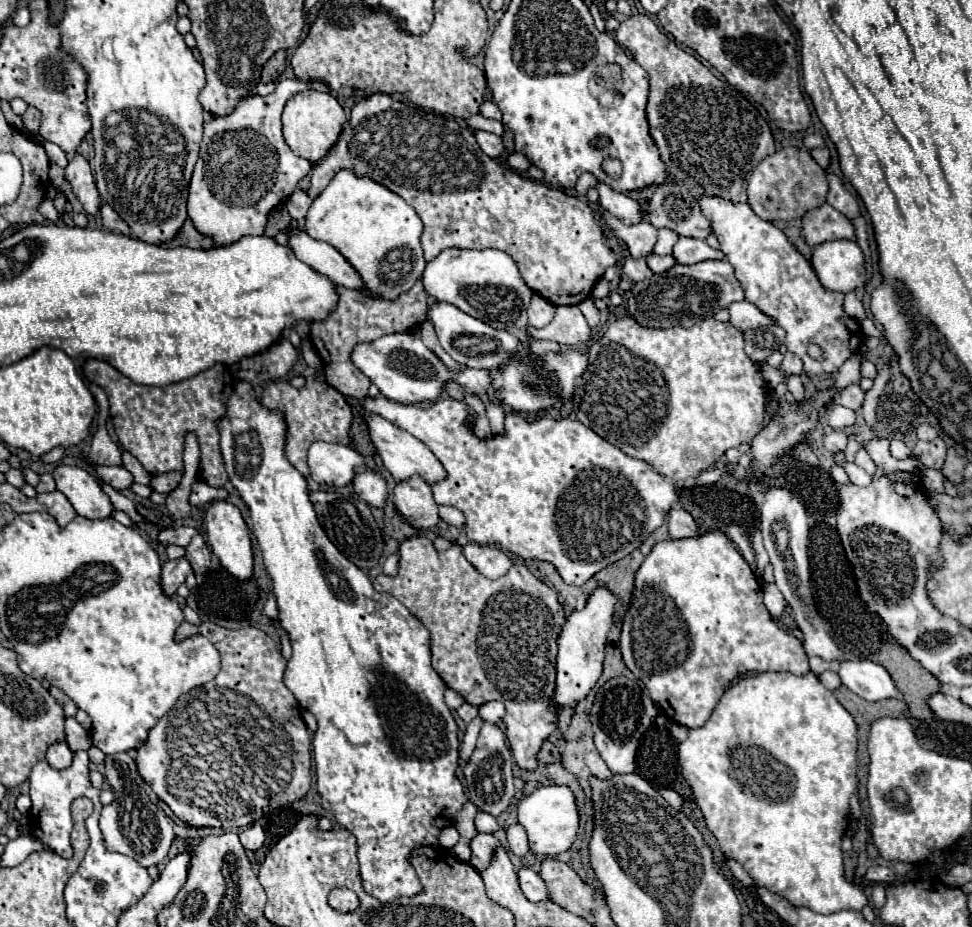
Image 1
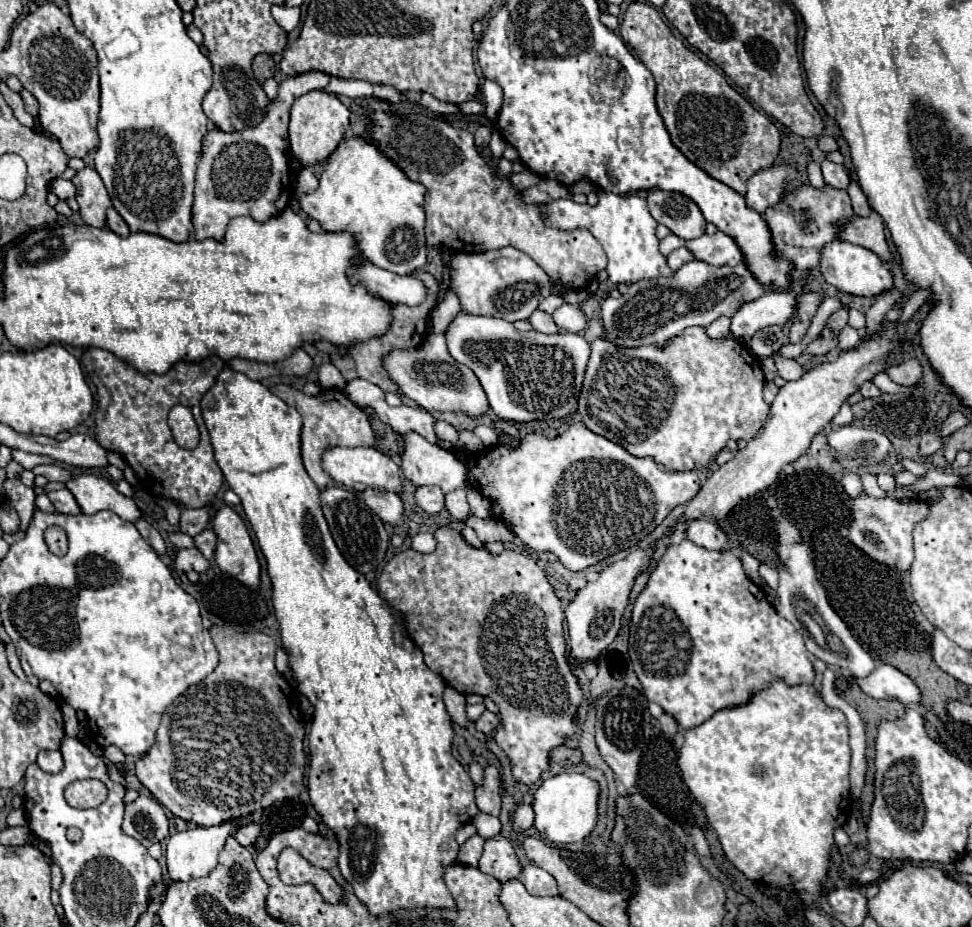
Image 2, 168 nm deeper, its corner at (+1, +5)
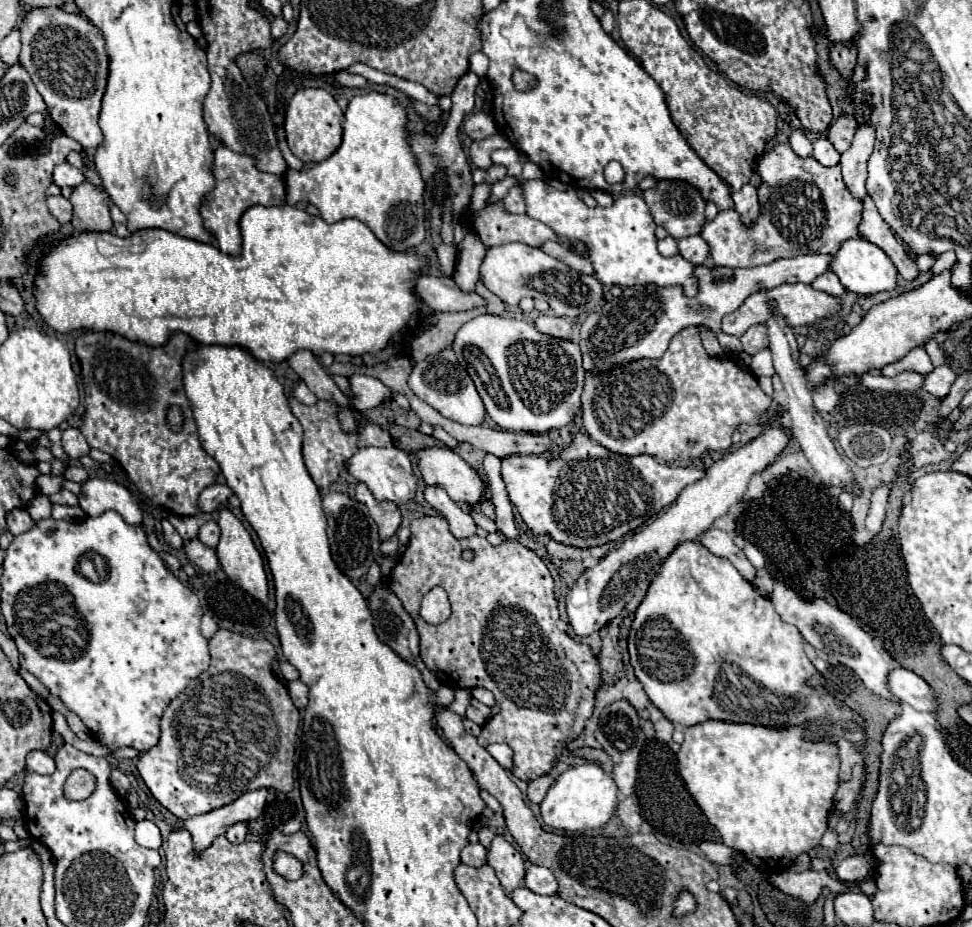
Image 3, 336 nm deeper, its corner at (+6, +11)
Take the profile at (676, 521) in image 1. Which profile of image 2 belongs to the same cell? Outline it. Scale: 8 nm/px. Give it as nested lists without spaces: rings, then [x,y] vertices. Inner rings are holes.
[[[693,519],[687,523],[687,531],[685,531],[687,539],[693,541],[699,547],[705,549],[729,549],[729,541],[727,535],[719,529],[717,523],[705,521],[705,519]]]

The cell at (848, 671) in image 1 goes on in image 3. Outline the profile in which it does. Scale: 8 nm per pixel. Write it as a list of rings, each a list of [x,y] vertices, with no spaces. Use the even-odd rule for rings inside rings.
[[[904,667],[892,669],[892,673],[888,675],[888,687],[892,689],[892,693],[896,697],[900,697],[902,701],[906,701],[908,705],[912,705],[918,711],[936,713],[936,709],[938,709],[934,689],[914,671],[908,671]]]

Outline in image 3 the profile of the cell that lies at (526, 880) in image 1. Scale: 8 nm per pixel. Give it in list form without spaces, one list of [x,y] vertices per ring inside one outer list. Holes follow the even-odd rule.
[[[532,863],[528,865],[524,885],[538,895],[556,895],[556,889],[558,889],[558,883],[552,871],[540,865],[532,865]]]

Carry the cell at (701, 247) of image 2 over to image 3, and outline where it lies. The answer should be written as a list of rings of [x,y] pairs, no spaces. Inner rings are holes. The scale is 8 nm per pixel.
[[[778,143],[772,151],[764,151],[758,157],[758,167],[760,179],[766,181],[770,189],[770,197],[760,211],[754,235],[742,225],[734,209],[720,211],[700,233],[710,245],[710,257],[716,267],[756,267],[782,257],[810,253],[834,255],[842,241],[860,237],[858,223],[862,217],[862,201],[846,187],[840,165],[824,167],[814,157],[798,157],[788,143]]]

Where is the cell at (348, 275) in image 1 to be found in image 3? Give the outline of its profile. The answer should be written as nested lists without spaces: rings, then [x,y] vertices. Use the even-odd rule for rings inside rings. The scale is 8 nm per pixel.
[[[422,275],[416,281],[416,291],[432,311],[468,311],[486,305],[478,293],[464,293],[452,277]]]

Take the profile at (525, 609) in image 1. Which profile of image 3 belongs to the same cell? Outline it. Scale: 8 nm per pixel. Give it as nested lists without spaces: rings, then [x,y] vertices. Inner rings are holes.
[[[420,517],[420,519],[412,519],[410,531],[412,531],[410,543],[408,543],[406,551],[402,553],[398,565],[392,569],[392,575],[386,579],[386,583],[388,583],[390,591],[394,591],[394,593],[398,595],[398,599],[404,603],[404,609],[406,609],[406,611],[414,617],[414,621],[416,621],[416,627],[418,627],[418,633],[420,633],[420,649],[422,649],[420,655],[422,655],[422,661],[426,663],[426,667],[428,667],[430,671],[436,673],[438,681],[440,681],[442,685],[446,685],[446,687],[452,687],[452,689],[486,687],[486,689],[490,689],[490,691],[494,693],[494,697],[496,697],[496,703],[500,705],[500,713],[494,715],[494,719],[490,719],[490,721],[482,727],[482,733],[478,735],[478,743],[480,743],[482,747],[486,747],[486,745],[490,745],[490,743],[508,743],[508,745],[514,749],[514,771],[512,771],[512,773],[514,773],[518,779],[522,779],[522,781],[530,781],[530,779],[536,779],[536,777],[546,775],[546,773],[556,765],[556,759],[558,759],[560,751],[562,751],[572,739],[576,739],[576,737],[582,733],[584,723],[586,723],[586,719],[590,717],[592,707],[594,707],[594,693],[596,693],[596,689],[602,685],[602,667],[598,665],[598,659],[596,659],[596,655],[592,653],[592,649],[590,649],[588,645],[584,645],[584,643],[574,641],[568,633],[564,633],[564,631],[558,629],[558,607],[556,607],[558,603],[556,603],[556,597],[554,597],[554,579],[552,579],[548,567],[542,563],[542,559],[540,559],[534,551],[522,547],[518,541],[506,539],[500,547],[492,547],[484,537],[478,537],[478,535],[472,535],[472,537],[468,537],[468,539],[456,539],[456,537],[448,531],[448,523],[446,523],[444,517]],[[464,547],[470,547],[470,549],[476,551],[476,557],[474,557],[472,561],[464,561],[464,559],[460,557],[460,551],[462,551]],[[436,585],[440,585],[442,589],[446,589],[448,599],[450,599],[450,603],[452,603],[452,615],[450,615],[448,621],[444,621],[444,623],[440,623],[440,625],[430,625],[430,623],[426,623],[424,619],[420,619],[418,609],[420,609],[422,597],[424,597],[432,587],[436,587]],[[580,647],[584,647],[584,653],[592,653],[592,673],[586,673],[586,671],[584,671],[584,683],[582,683],[582,677],[580,677],[580,671],[578,671],[578,663],[572,661],[570,655],[568,655],[568,653],[580,653]]]

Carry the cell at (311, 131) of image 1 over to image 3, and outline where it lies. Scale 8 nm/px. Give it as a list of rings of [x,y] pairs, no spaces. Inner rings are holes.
[[[298,89],[296,95],[290,99],[286,109],[286,139],[292,153],[302,163],[318,163],[328,159],[342,143],[342,123],[344,113],[338,107],[336,99],[324,89]]]

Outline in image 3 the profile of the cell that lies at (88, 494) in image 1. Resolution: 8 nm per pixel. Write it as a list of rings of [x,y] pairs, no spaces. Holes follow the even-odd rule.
[[[88,479],[82,485],[82,495],[78,499],[80,499],[80,507],[90,517],[98,517],[100,513],[112,509],[120,513],[124,521],[128,521],[130,525],[142,523],[142,511],[138,503],[132,499],[130,491],[120,483],[106,479]]]

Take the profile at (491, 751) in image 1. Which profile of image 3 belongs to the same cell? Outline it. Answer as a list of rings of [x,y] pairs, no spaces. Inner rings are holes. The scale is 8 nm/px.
[[[470,699],[464,717],[470,719],[470,721],[474,721],[474,723],[478,723],[478,725],[484,725],[484,723],[488,721],[488,717],[490,717],[490,707],[482,705],[482,703],[476,701],[476,699]]]

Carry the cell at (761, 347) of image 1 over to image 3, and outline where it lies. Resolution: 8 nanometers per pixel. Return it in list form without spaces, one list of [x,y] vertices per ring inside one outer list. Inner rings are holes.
[[[752,325],[742,337],[742,347],[748,355],[756,355],[758,351],[768,347],[768,335],[766,335],[766,327],[764,325]]]

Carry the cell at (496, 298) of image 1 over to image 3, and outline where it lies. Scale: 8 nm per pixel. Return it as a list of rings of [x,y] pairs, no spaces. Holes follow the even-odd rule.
[[[524,243],[490,247],[486,251],[480,275],[484,279],[484,285],[504,303],[518,305],[522,297],[538,297],[544,299],[558,317],[580,317],[584,313],[590,313],[596,309],[596,295],[598,303],[602,299],[602,283],[596,281],[594,275],[578,275],[578,271],[566,263],[546,255],[542,249],[534,249]]]

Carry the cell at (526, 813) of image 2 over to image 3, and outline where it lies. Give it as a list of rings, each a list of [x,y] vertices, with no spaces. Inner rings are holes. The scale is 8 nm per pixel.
[[[542,775],[538,779],[532,779],[528,783],[528,797],[532,803],[540,803],[544,799],[544,793],[552,787],[552,781],[556,781],[552,775]]]

